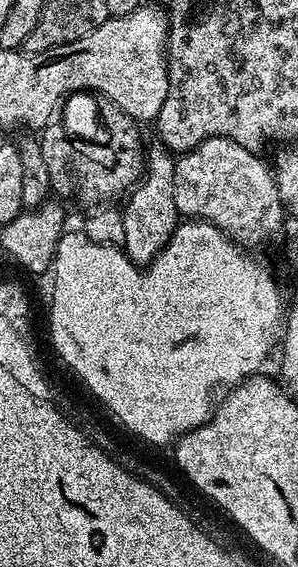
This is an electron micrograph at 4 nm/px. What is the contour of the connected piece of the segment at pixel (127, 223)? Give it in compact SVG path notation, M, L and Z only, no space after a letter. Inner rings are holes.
M149 143L146 148L146 171L135 187L127 193L128 201L122 204L122 227L126 233L122 251L137 266L151 264L152 259L166 246L166 242L170 242L177 224L181 223L182 217L174 202L175 165L173 153L163 144Z

